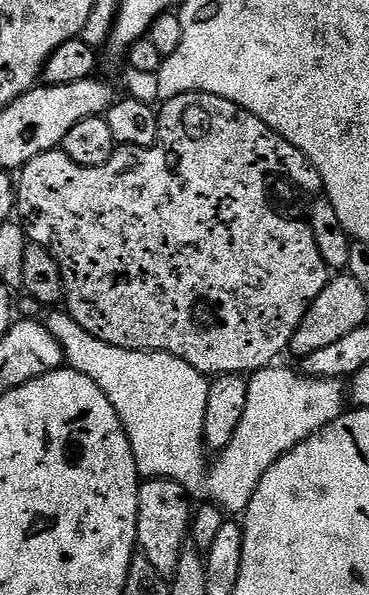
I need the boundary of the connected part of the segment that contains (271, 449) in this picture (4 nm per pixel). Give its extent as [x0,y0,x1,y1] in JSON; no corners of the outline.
[45,311,345,515]

